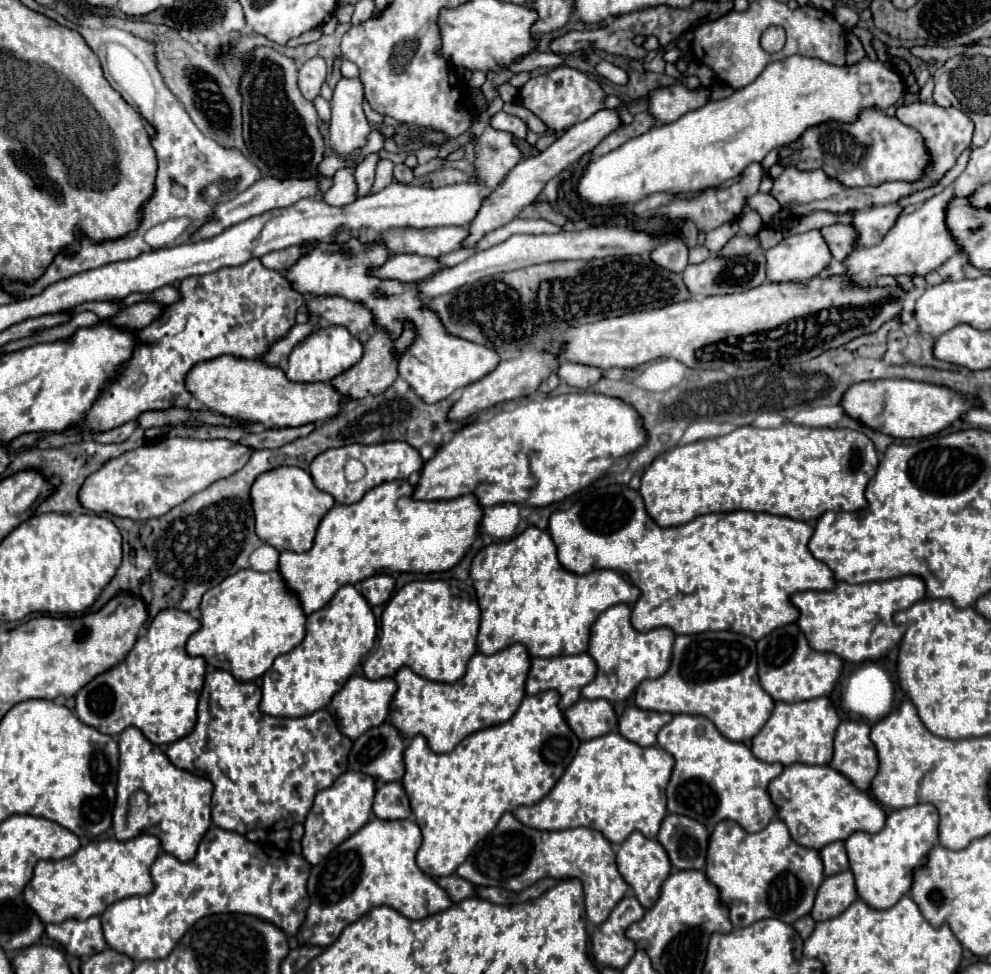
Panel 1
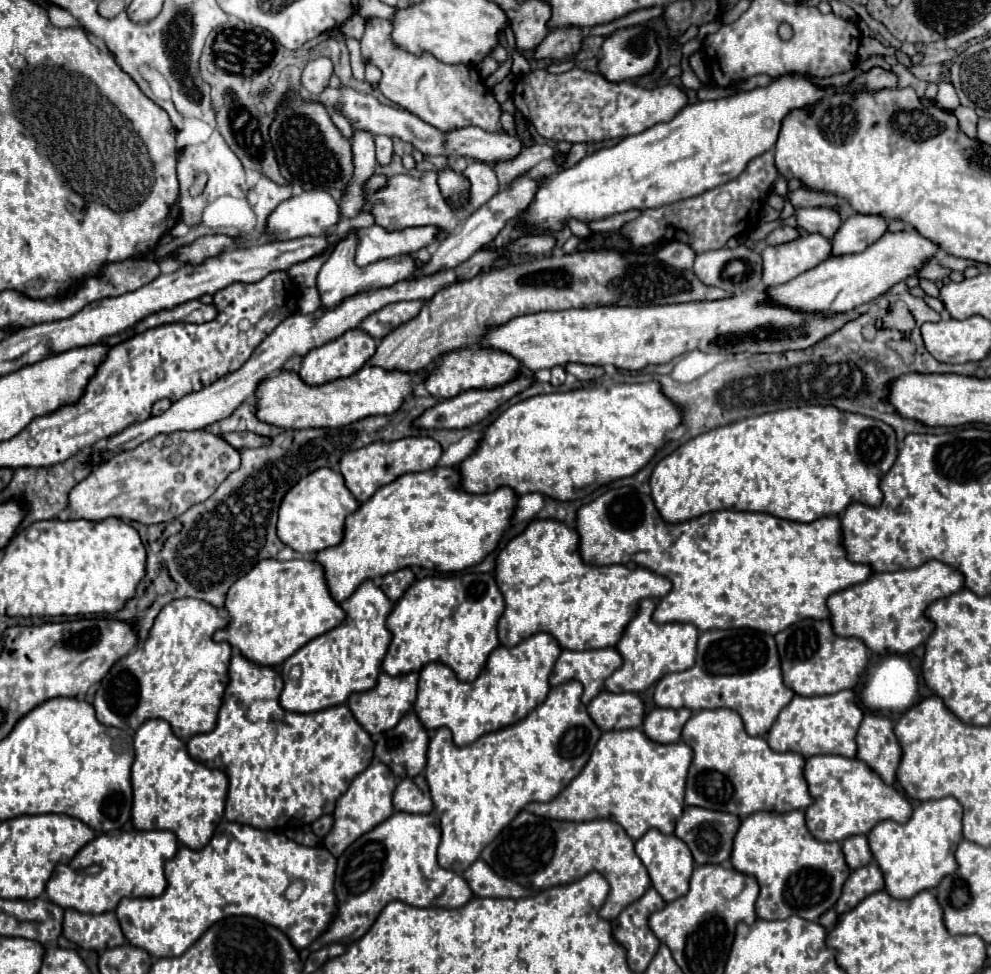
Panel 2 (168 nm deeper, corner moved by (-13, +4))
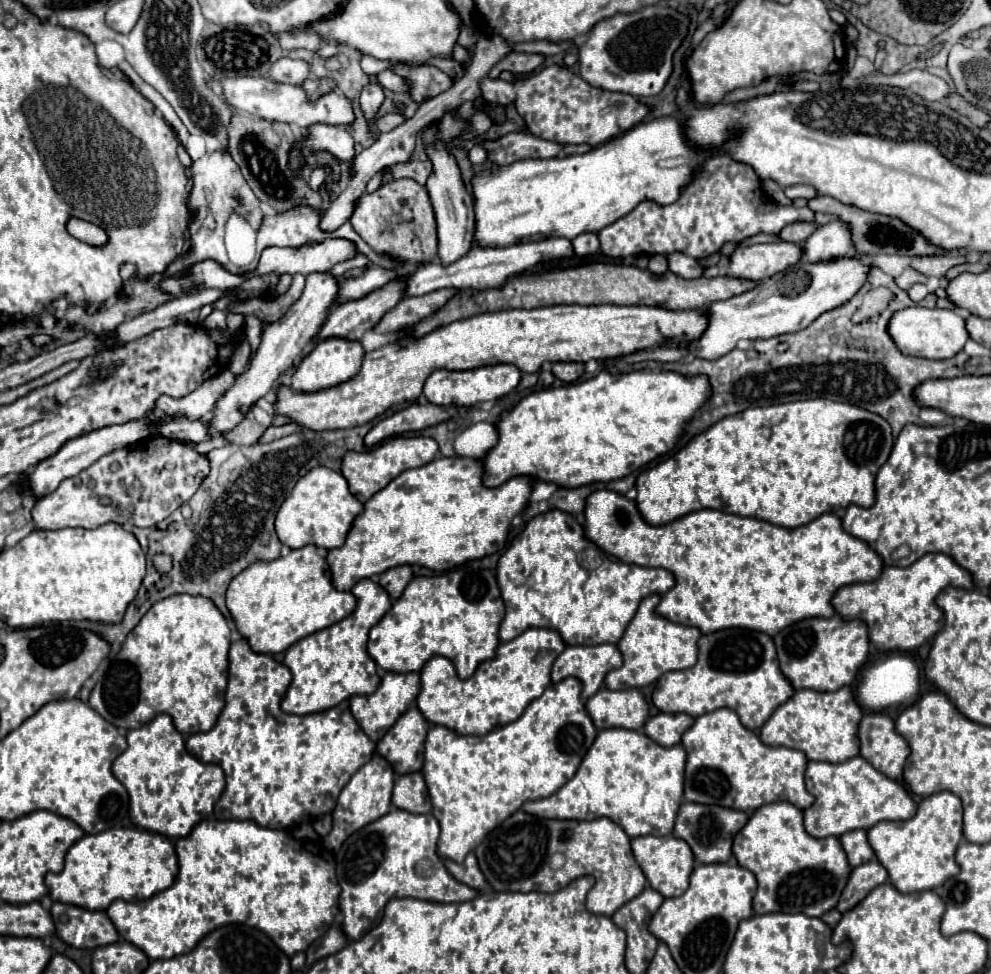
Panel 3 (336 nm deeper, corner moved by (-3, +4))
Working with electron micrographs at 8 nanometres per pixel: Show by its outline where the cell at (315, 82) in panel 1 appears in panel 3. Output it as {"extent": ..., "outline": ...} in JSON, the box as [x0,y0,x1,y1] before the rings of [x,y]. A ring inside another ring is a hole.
{"extent":[268,59,310,85],"outline":[[[280,59],[268,71],[268,79],[276,83],[290,83],[290,85],[304,83],[308,75],[310,75],[310,67],[306,61],[300,59]]]}

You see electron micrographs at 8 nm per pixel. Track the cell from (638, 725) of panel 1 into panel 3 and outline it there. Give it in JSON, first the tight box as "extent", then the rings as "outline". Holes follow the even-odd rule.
{"extent":[644,713,694,747],"outline":[[[658,713],[646,721],[644,733],[648,733],[648,737],[652,737],[658,745],[674,747],[680,743],[682,733],[692,725],[694,719],[686,713]]]}

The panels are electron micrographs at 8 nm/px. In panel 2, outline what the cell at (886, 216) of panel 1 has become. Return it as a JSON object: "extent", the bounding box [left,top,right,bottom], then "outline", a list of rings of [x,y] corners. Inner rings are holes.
{"extent":[832,213,888,255],"outline":[[[856,213],[842,223],[834,241],[832,253],[846,255],[846,253],[860,253],[874,241],[878,241],[888,231],[888,221],[882,215],[864,215]]]}

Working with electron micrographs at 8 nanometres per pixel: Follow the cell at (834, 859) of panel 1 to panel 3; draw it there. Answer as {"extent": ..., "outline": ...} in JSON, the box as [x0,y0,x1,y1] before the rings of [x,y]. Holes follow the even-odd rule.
{"extent":[840,829,874,867],"outline":[[[864,829],[844,833],[840,837],[840,841],[842,841],[842,847],[844,847],[844,851],[846,851],[848,861],[850,861],[852,867],[862,865],[862,863],[868,863],[868,861],[874,859],[874,849],[870,847]]]}

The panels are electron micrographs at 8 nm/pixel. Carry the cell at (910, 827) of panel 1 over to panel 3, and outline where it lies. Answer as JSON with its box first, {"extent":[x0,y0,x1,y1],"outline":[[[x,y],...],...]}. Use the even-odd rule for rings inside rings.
{"extent":[868,791,962,893],"outline":[[[950,791],[924,797],[912,819],[880,821],[868,829],[868,841],[898,891],[916,893],[936,889],[960,873],[954,853],[962,841],[962,801]]]}

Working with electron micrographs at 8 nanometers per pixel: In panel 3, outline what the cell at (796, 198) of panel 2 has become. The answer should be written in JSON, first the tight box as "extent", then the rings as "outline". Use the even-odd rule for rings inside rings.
{"extent":[808,195,944,257],"outline":[[[818,195],[818,197],[810,199],[808,207],[812,211],[834,213],[838,219],[842,219],[842,223],[846,223],[850,233],[852,233],[852,245],[854,245],[854,249],[858,253],[864,253],[864,255],[884,253],[884,255],[908,255],[908,257],[924,257],[924,255],[940,255],[940,253],[944,253],[944,249],[928,243],[916,229],[908,227],[906,223],[902,223],[896,217],[862,211],[862,209],[858,209],[854,205],[844,205],[844,203],[832,199],[832,197],[826,197],[826,195]]]}

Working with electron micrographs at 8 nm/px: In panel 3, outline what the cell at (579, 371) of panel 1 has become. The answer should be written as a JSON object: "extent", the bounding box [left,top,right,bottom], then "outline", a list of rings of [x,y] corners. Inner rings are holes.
{"extent":[552,363,584,383],"outline":[[[552,363],[552,373],[564,383],[572,383],[584,373],[584,365],[582,363]]]}

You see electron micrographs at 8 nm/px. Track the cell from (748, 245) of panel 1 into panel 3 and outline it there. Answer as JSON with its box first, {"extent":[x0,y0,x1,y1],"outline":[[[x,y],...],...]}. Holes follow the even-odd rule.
{"extent":[780,221,818,243],"outline":[[[798,221],[782,229],[780,239],[790,241],[790,243],[804,243],[814,231],[818,229],[818,223],[808,223],[808,221]]]}

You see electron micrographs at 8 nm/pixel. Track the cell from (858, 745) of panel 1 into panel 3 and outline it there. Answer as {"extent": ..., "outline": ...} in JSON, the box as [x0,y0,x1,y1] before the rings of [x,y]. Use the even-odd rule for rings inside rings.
{"extent":[858,713,910,777],"outline":[[[866,713],[858,737],[862,757],[868,757],[868,761],[882,773],[888,773],[888,777],[902,777],[910,747],[906,739],[896,733],[892,717],[884,713]]]}

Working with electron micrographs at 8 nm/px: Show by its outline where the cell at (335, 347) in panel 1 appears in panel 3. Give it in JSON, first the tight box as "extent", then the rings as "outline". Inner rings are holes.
{"extent":[292,337,364,393],"outline":[[[332,337],[328,341],[320,341],[316,343],[316,347],[298,363],[294,375],[292,375],[292,391],[298,393],[312,393],[312,391],[322,391],[334,385],[340,385],[348,379],[352,379],[362,365],[362,357],[364,357],[364,349],[358,341],[348,341],[348,339],[340,339],[340,337]]]}

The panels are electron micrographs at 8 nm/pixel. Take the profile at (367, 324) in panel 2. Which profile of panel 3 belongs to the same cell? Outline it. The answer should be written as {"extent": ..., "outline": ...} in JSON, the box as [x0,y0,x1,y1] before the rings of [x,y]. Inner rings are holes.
{"extent":[374,289,458,333],"outline":[[[438,289],[420,297],[404,297],[398,301],[398,305],[392,311],[388,311],[382,317],[380,325],[376,325],[374,331],[388,333],[388,331],[412,327],[420,323],[424,317],[430,317],[436,311],[440,311],[456,293],[458,289]]]}

